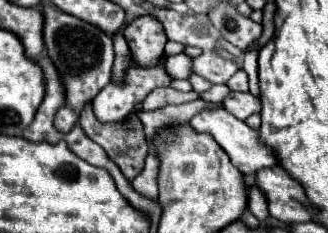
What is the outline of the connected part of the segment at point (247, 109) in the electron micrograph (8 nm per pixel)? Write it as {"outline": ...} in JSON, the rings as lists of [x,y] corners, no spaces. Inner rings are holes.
{"outline":[[[229,92],[225,100],[221,102],[225,110],[229,110],[235,118],[245,120],[251,114],[261,112],[261,100],[255,98],[253,94],[243,94],[243,92]]]}

